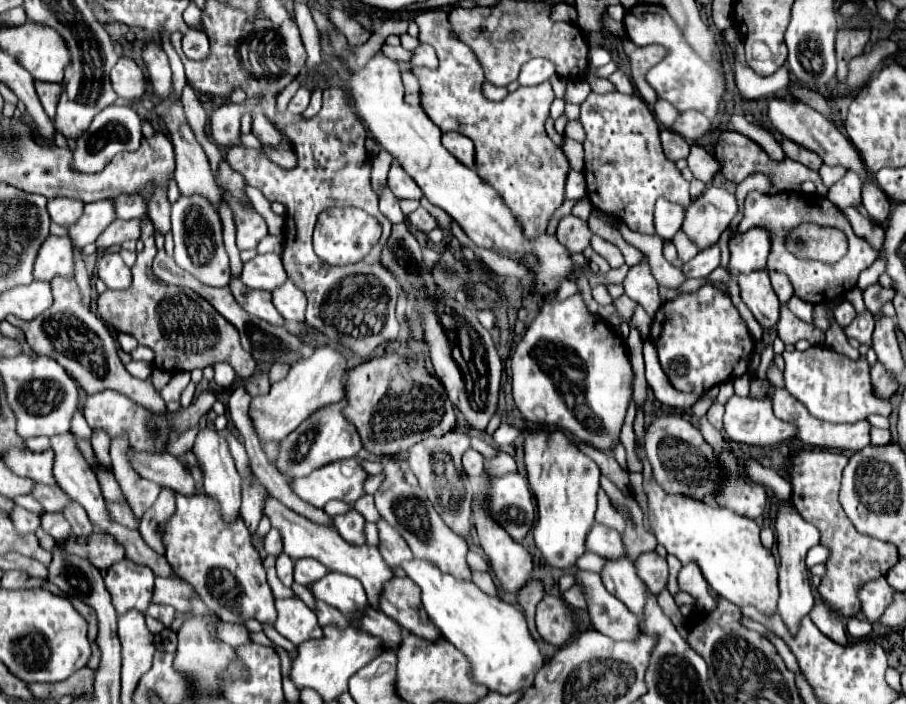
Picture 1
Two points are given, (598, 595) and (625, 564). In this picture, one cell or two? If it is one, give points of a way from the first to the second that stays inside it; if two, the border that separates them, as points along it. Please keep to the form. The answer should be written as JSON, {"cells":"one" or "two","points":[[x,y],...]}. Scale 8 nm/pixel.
{"cells":"two","points":[[600,574],[603,585],[641,618]]}

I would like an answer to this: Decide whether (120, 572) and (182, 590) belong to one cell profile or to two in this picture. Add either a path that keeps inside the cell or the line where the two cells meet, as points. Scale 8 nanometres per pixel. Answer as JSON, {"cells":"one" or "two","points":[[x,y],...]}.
{"cells":"two","points":[[152,604],[151,597],[154,589],[154,578],[156,577]]}

